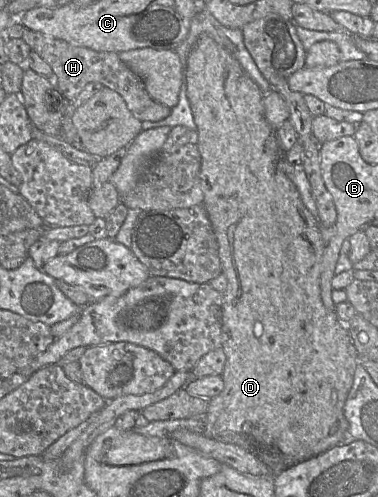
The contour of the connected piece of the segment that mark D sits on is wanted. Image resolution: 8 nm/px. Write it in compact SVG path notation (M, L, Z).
M202 35L195 46L191 49L186 66L186 82L187 82L187 97L190 103L191 111L193 114L194 122L197 126L198 133L198 148L201 154L201 170L200 170L200 178L201 178L201 187L204 193L203 206L205 207L210 222L212 224L218 246L219 246L219 257L222 265L222 273L227 278L227 288L223 295L223 305L222 305L222 349L226 355L226 362L224 366L224 370L222 373L222 378L224 381L224 389L223 391L209 399L207 413L205 414L204 421L207 427L207 433L222 433L222 432L234 432L236 434L240 434L246 437L254 446L259 448L263 448L262 453L270 454L271 456L275 456L280 458L284 465L287 467L297 464L299 462L308 460L312 457L320 455L329 449L338 446L344 443L348 439L348 421L344 416L344 404L348 397L348 394L353 385L353 378L355 369L358 364L358 353L356 348L350 338L349 332L345 324L343 324L337 317L335 311L331 311L327 309L321 298L321 288L320 288L320 275L321 275L321 262L323 258L324 248L326 243L323 240L320 231L320 222L318 219L308 210L308 208L304 205L301 195L295 186L295 184L288 178L288 176L281 169L281 160L285 157L285 153L281 151L280 139L277 134L277 130L273 128L269 122L267 121L264 115L264 106L263 106L263 95L264 93L261 91L259 86L253 81L250 76L244 71L241 67L238 60L222 45L217 43L212 37L207 35Z

